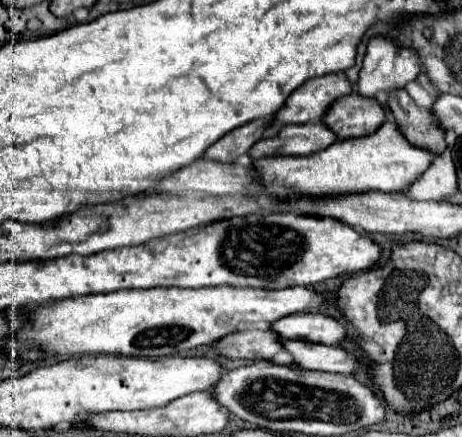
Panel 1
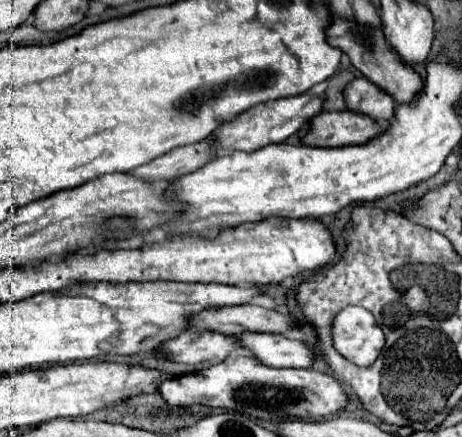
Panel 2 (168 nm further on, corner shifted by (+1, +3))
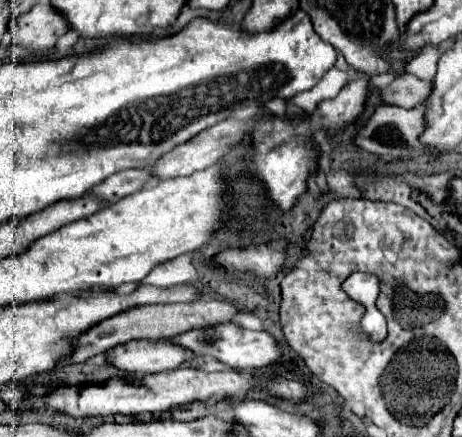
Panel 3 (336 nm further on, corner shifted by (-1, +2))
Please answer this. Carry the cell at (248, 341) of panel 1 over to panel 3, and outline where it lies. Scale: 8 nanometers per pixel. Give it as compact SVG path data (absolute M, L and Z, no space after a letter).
M132 340L122 346L116 346L114 352L108 352L108 360L116 368L142 374L162 372L164 368L176 370L192 358L196 358L192 350L184 350L182 346L170 340Z

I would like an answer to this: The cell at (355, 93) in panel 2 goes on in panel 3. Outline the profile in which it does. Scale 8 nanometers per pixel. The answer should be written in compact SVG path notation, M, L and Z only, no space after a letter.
M402 74L378 90L384 104L396 104L400 108L414 108L428 98L430 82L418 80L412 74Z

